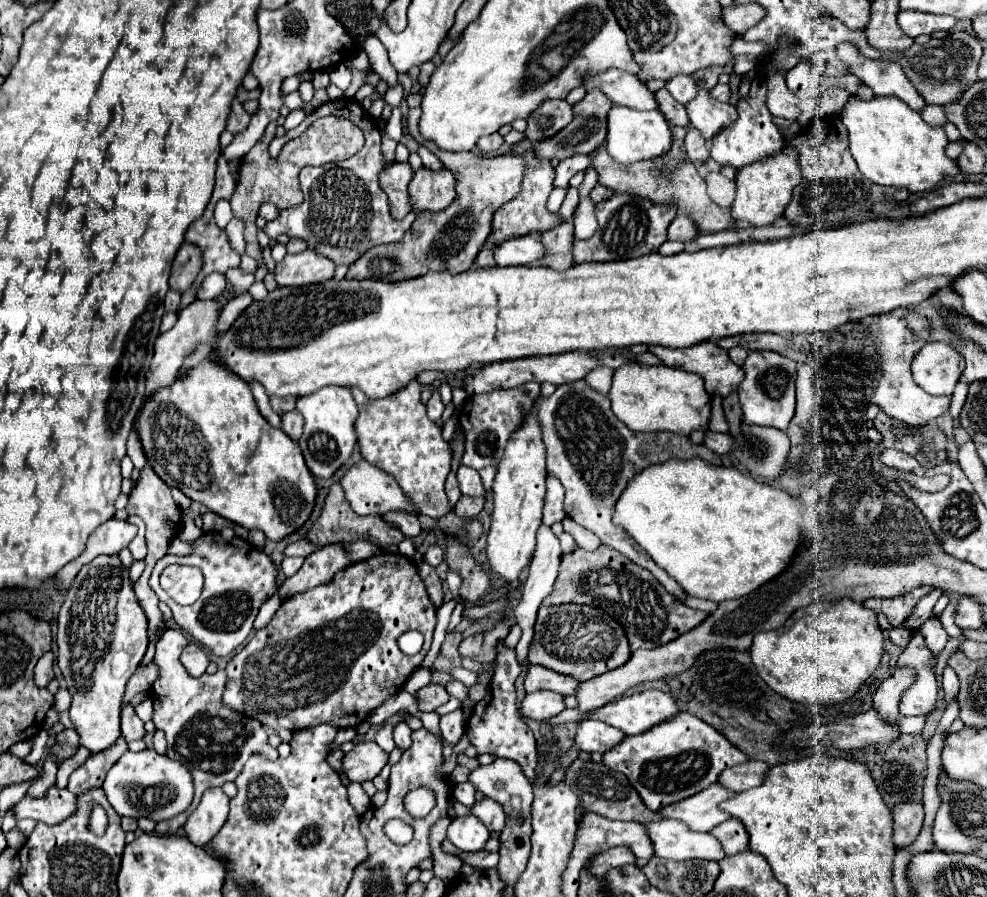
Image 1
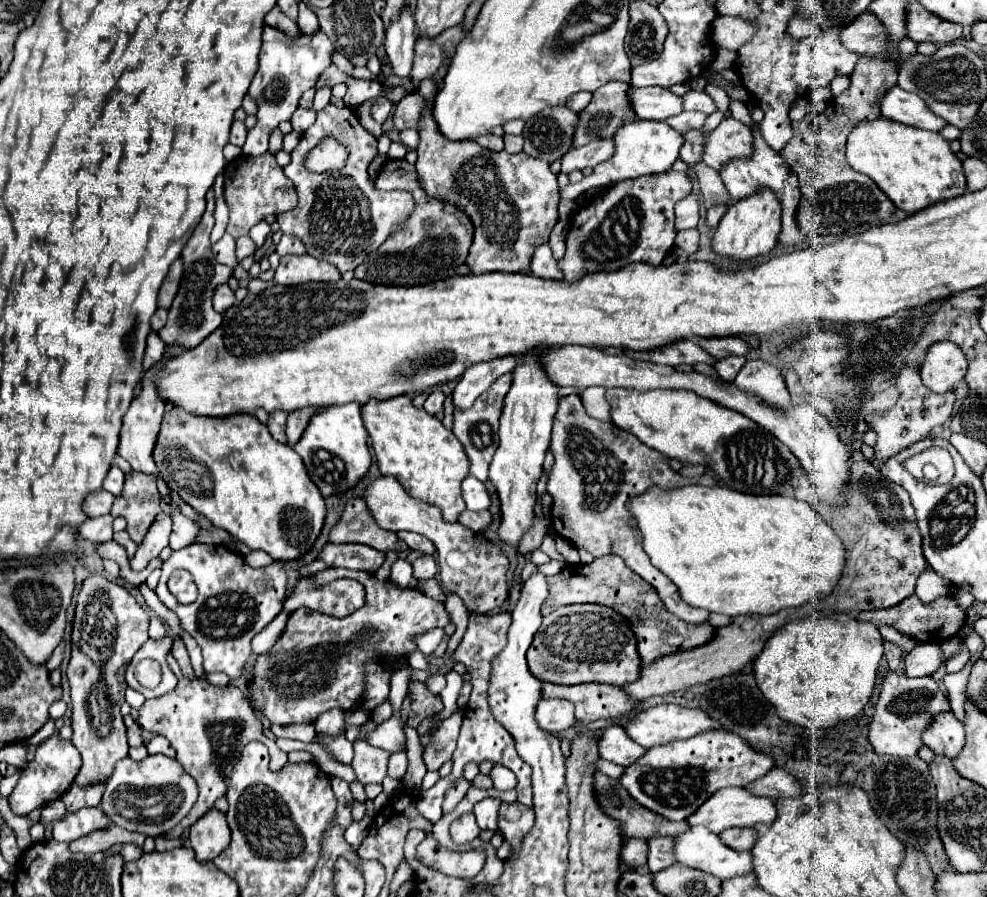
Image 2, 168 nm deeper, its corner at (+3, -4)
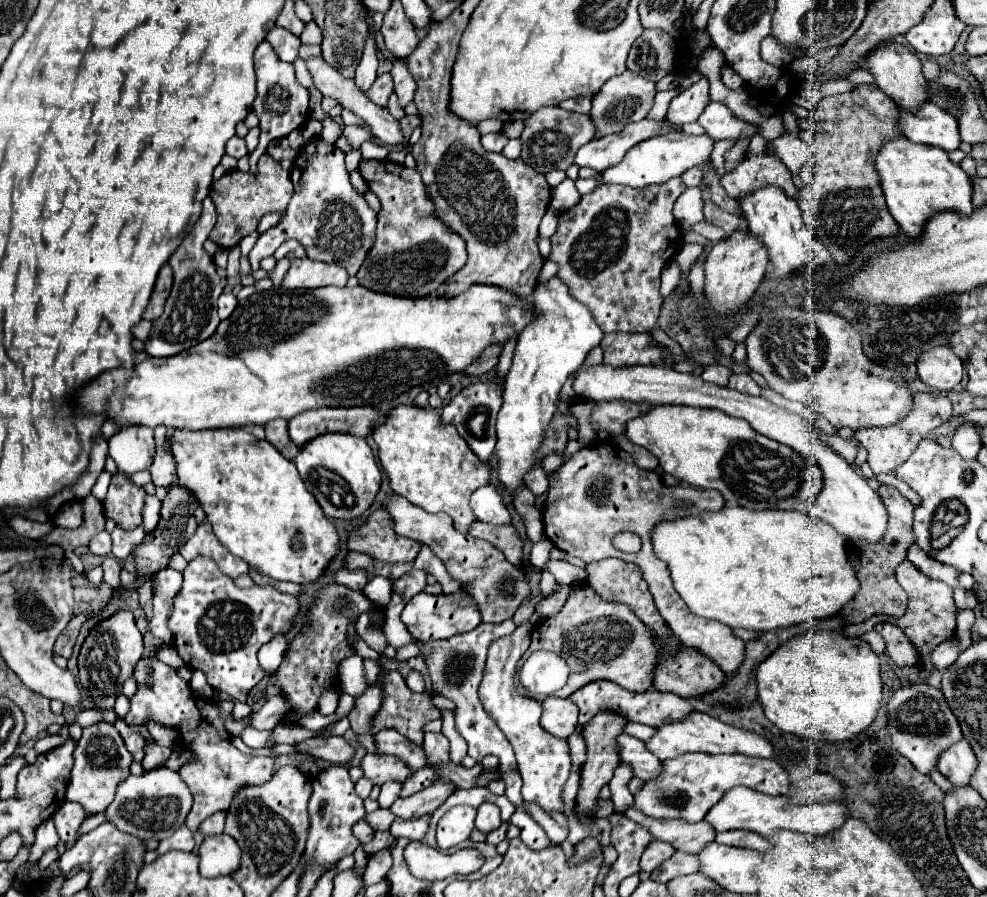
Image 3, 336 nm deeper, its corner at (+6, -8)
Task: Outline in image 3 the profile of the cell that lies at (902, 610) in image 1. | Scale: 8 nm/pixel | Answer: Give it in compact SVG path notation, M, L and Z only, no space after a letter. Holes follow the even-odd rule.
M905 560L905 562L897 568L897 580L899 580L899 584L903 586L903 590L905 590L907 596L909 596L907 612L905 612L901 618L891 618L891 616L875 614L875 616L871 616L871 618L865 620L865 622L849 624L849 626L845 628L845 634L847 634L847 636L861 636L861 634L873 630L877 622L891 622L891 624L899 626L899 628L909 636L909 640L913 642L913 646L915 646L917 652L919 652L919 670L921 670L923 674L929 674L929 672L933 670L933 666L931 666L931 662L929 662L931 652L935 650L937 644L945 642L945 640L949 638L949 632L953 632L955 626L957 626L957 622L955 622L955 610L957 610L957 606L953 606L953 604L955 604L955 600L953 600L953 588L947 586L945 582L937 582L937 580L927 578L927 576L925 576L921 570L917 570L909 560Z

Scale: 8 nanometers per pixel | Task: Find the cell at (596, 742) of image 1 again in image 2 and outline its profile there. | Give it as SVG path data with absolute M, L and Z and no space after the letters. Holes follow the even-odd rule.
M610 726L606 728L606 732L600 736L598 740L598 752L600 758L620 764L620 766L628 766L634 760L640 758L640 754L646 752L646 748L642 748L640 744L636 744L620 726Z

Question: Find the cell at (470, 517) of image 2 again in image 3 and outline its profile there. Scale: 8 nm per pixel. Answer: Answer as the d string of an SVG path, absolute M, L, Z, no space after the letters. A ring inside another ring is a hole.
M475 522L469 530L471 536L491 542L499 548L515 566L523 564L523 542L513 526L491 526L485 522Z

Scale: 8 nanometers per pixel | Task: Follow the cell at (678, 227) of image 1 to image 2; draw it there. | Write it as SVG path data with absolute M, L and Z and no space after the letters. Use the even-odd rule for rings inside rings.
M694 194L686 196L684 200L680 200L676 204L676 222L674 222L674 228L676 232L682 232L682 230L690 230L690 228L696 228L698 224L698 200Z

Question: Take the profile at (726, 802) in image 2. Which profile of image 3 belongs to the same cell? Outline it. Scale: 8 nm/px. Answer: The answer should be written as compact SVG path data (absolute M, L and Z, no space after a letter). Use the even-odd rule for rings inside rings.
M733 788L733 792L729 792L729 796L725 796L725 800L721 800L721 804L711 808L709 814L705 816L705 820L709 824L713 824L713 828L717 828L717 832L737 828L737 830L757 832L765 838L773 836L779 830L797 830L797 832L805 832L811 836L827 836L829 832L835 832L837 828L841 828L845 818L847 818L847 806L839 804L839 802L833 802L833 804L817 804L817 802L791 804L787 798L761 794L751 788Z

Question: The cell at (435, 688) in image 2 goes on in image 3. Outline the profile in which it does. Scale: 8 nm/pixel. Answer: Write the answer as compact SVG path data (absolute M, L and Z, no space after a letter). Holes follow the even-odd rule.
M411 670L411 672L405 676L405 682L407 682L407 686L409 686L413 692L423 692L423 690L425 690L423 676L421 676L417 670Z

